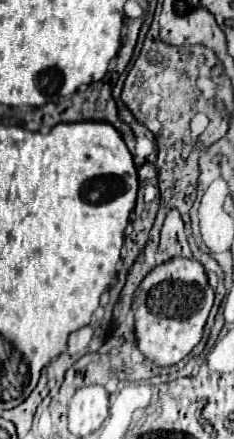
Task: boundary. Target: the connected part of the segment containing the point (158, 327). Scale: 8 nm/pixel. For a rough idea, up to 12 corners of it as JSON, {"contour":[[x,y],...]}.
{"contour":[[175,257],[133,299],[141,353],[161,367],[201,341],[215,293]]}

